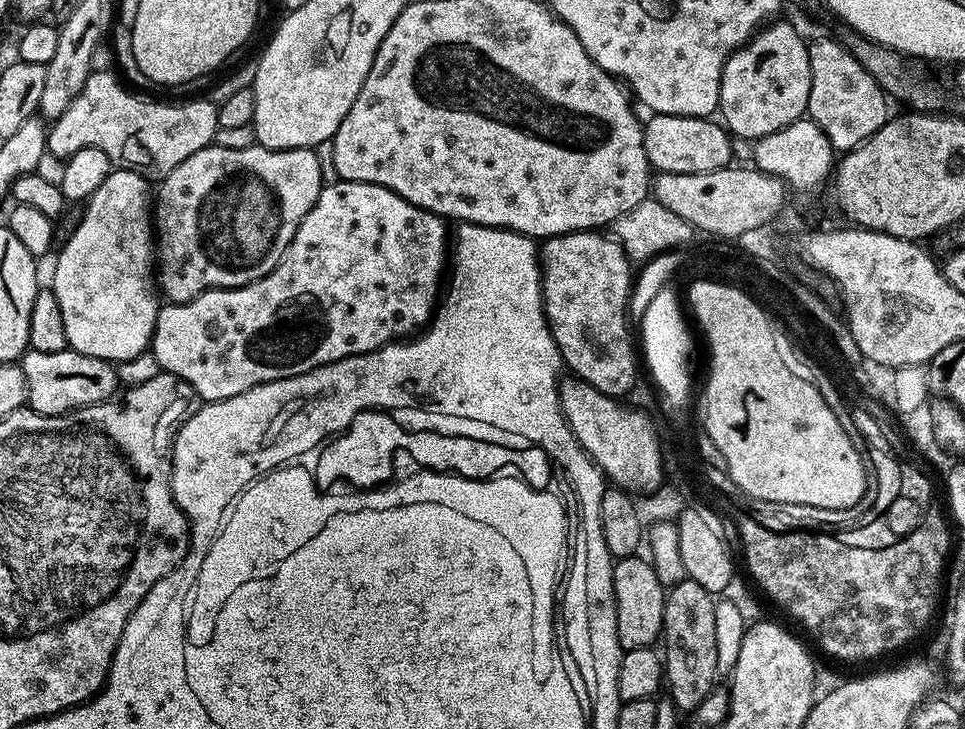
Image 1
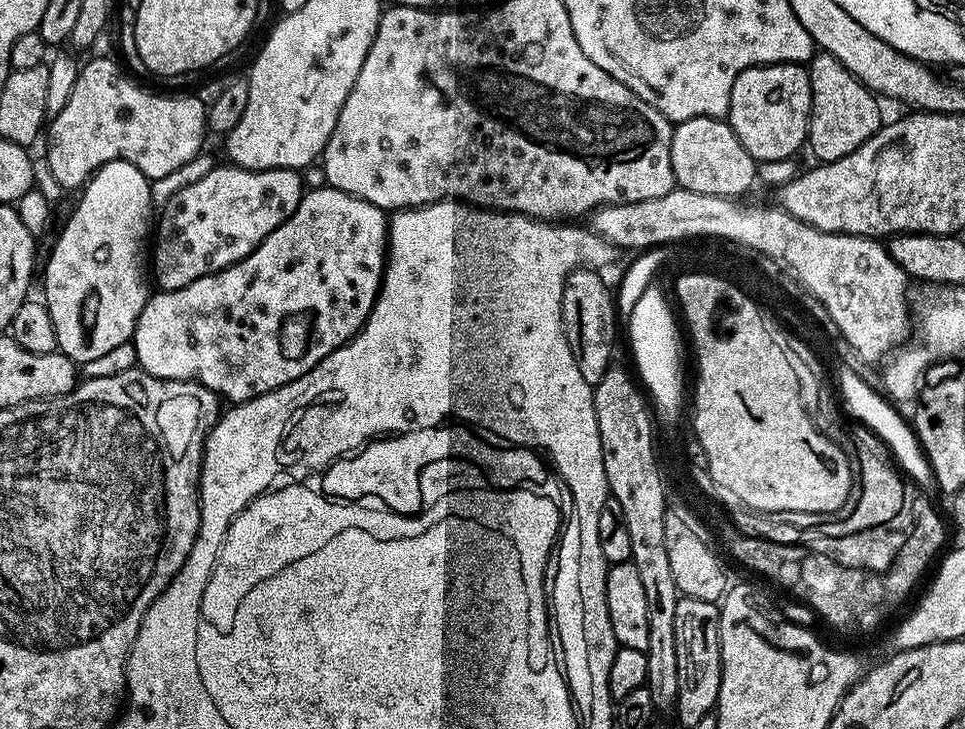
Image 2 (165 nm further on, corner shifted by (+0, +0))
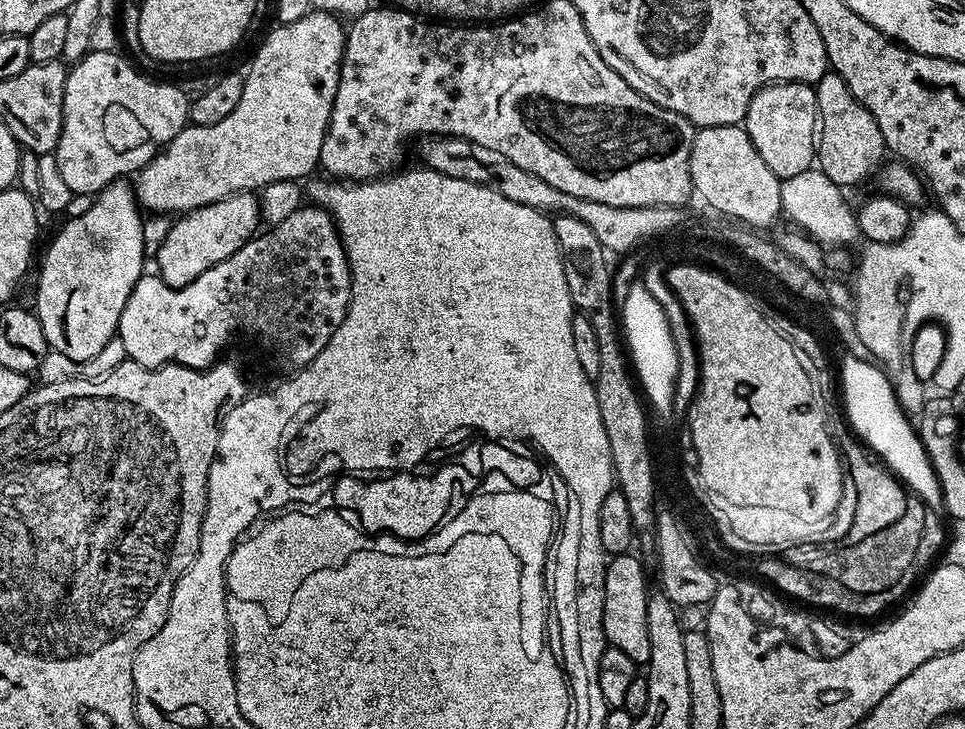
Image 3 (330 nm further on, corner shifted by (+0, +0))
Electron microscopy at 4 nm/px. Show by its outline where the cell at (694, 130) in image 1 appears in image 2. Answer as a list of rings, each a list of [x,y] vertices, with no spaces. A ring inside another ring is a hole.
[[[703,116],[679,121],[672,130],[670,166],[674,170],[677,185],[686,190],[694,190],[698,194],[740,198],[743,197],[743,192],[750,191],[752,183],[755,185],[758,180],[758,161],[750,155],[746,146],[742,146],[742,142],[738,142],[734,130],[724,118],[715,120],[709,116]]]

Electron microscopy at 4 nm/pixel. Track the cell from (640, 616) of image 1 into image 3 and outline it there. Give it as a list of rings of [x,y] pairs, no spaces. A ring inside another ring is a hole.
[[[633,554],[613,556],[607,561],[608,569],[604,575],[604,638],[611,647],[624,651],[634,658],[637,666],[647,665],[650,658],[650,630],[646,630],[646,606],[650,585],[644,577],[644,564]]]

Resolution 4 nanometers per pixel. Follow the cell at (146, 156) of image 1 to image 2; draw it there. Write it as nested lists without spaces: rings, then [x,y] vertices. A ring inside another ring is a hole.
[[[92,58],[89,61],[89,64],[85,63],[80,69],[78,82],[74,82],[74,90],[70,93],[70,102],[62,106],[57,116],[51,117],[50,127],[46,132],[48,165],[54,178],[58,178],[58,182],[66,190],[83,189],[92,175],[106,162],[125,160],[138,166],[138,170],[142,170],[149,181],[154,181],[178,170],[178,166],[190,162],[190,158],[202,151],[208,126],[205,101],[200,101],[196,96],[159,96],[156,92],[147,92],[120,73],[115,59]]]

